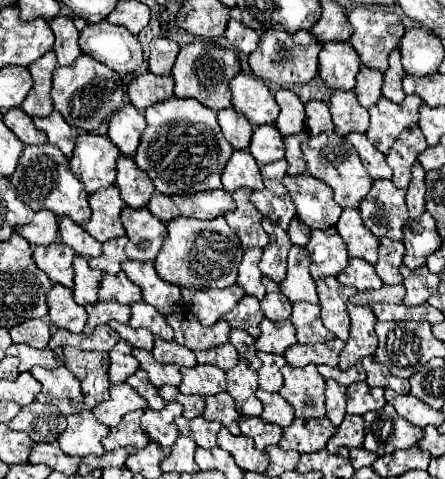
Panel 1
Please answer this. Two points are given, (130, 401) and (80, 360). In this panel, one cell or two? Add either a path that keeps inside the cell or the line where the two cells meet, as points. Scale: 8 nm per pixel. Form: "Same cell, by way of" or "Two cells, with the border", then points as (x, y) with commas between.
Two cells, with the border (91, 410), (94, 408), (94, 405), (100, 404), (102, 401), (109, 399), (109, 388), (112, 383)

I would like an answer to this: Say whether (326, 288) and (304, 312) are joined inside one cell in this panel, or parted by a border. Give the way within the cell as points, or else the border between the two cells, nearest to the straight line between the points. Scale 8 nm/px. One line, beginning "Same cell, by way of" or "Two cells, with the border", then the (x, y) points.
Two cells, with the border (319, 303), (321, 320), (323, 321), (323, 324), (334, 334), (334, 337)

